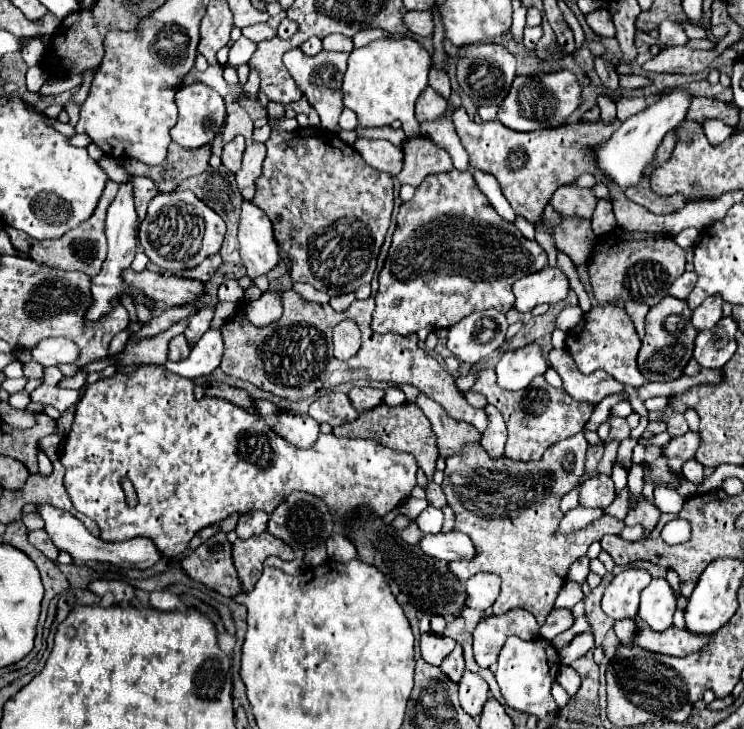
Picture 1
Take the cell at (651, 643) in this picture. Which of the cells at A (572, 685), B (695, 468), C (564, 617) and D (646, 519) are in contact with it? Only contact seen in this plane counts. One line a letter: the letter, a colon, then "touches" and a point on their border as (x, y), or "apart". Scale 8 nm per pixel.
A: apart
B: apart
C: apart
D: apart

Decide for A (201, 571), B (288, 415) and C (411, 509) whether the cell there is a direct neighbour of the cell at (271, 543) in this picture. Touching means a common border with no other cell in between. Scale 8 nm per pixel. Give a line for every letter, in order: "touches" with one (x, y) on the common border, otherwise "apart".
A: touches (235, 569)
B: apart
C: apart

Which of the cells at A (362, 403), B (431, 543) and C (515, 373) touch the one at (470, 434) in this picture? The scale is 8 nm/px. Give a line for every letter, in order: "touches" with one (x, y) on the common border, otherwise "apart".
A: apart
B: apart
C: apart

